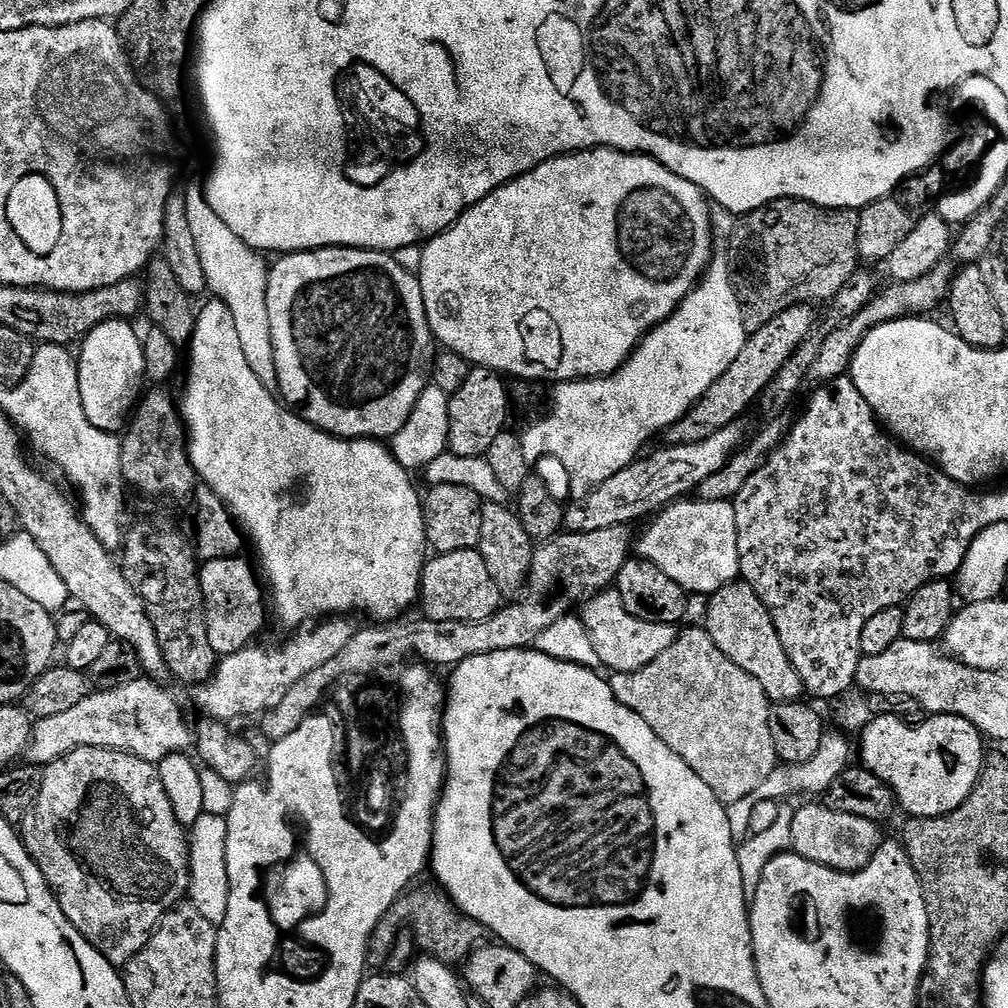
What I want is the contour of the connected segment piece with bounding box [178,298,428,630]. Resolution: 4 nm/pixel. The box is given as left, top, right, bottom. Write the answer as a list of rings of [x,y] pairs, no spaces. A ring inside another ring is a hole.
[[[215,298],[209,301],[204,309],[202,307],[199,309],[196,317],[196,329],[190,341],[192,357],[188,360],[188,385],[184,388],[184,400],[182,396],[178,404],[188,437],[188,460],[194,466],[197,477],[209,490],[218,494],[218,498],[224,500],[232,517],[246,533],[250,544],[256,547],[256,556],[260,559],[258,568],[266,581],[267,591],[270,593],[271,611],[272,608],[276,611],[277,618],[288,627],[288,630],[311,625],[321,618],[356,614],[352,612],[365,612],[366,615],[373,616],[373,621],[376,622],[391,622],[401,614],[407,613],[404,611],[411,604],[415,605],[420,595],[420,575],[424,572],[426,563],[424,552],[426,553],[428,543],[424,533],[422,496],[421,493],[416,493],[416,488],[412,485],[413,477],[408,469],[396,461],[387,443],[371,438],[331,436],[329,432],[323,432],[320,428],[314,427],[295,411],[285,407],[274,395],[273,389],[258,382],[258,374],[250,370],[250,362],[246,362],[246,354],[242,351],[240,328],[234,326],[234,314],[230,312],[230,306]]]

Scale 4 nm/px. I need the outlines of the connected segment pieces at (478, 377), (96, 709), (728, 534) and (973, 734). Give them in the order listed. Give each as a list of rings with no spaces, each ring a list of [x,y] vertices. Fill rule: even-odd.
[[[473,367],[466,378],[465,384],[460,390],[450,396],[450,438],[448,439],[448,451],[458,454],[462,458],[471,456],[487,457],[490,446],[494,446],[494,438],[506,431],[504,424],[508,420],[508,396],[510,400],[510,388],[507,388],[505,377],[492,368]]]
[[[141,678],[126,686],[105,688],[93,691],[78,706],[63,711],[53,717],[37,719],[32,730],[32,740],[28,743],[27,759],[36,766],[53,764],[58,758],[70,754],[79,748],[113,748],[119,752],[128,752],[146,762],[159,765],[168,755],[187,753],[194,744],[194,728],[184,717],[180,704],[172,692],[151,678]]]
[[[684,498],[669,504],[652,522],[641,536],[639,533],[639,559],[654,562],[658,570],[674,578],[685,592],[701,592],[701,597],[707,598],[740,576],[735,503]]]
[[[876,714],[859,740],[859,763],[892,787],[897,805],[912,818],[945,816],[958,810],[980,781],[986,759],[985,737],[961,716],[933,715],[925,724],[911,728],[896,716]]]

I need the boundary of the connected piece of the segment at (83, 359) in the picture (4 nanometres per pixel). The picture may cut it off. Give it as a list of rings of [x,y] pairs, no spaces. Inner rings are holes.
[[[107,320],[104,323],[100,323],[90,332],[88,336],[85,336],[81,346],[81,352],[78,352],[77,368],[79,370],[79,394],[82,397],[83,410],[86,413],[86,418],[89,419],[90,424],[98,428],[98,430],[106,430],[107,432],[118,434],[121,433],[130,418],[130,411],[135,407],[138,397],[141,395],[140,388],[142,386],[142,380],[148,372],[148,361],[145,358],[143,341],[140,334],[136,334],[134,324],[131,321],[126,320]]]

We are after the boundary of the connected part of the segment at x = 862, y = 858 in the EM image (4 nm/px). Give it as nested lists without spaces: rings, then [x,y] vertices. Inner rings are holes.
[[[824,802],[800,804],[794,814],[791,851],[810,862],[825,864],[840,872],[857,872],[867,866],[879,850],[882,843],[880,828],[881,825],[875,820],[842,814]]]

